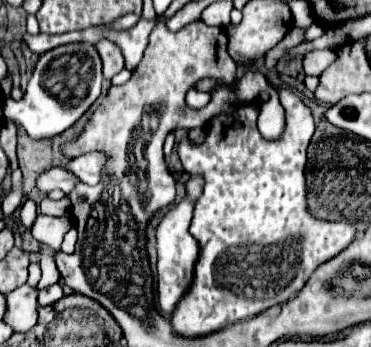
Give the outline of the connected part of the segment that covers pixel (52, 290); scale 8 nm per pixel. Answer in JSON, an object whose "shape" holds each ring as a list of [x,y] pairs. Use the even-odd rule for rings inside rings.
{"shape":[[[50,285],[46,289],[38,291],[38,305],[52,305],[62,297],[62,287],[60,285]]]}

